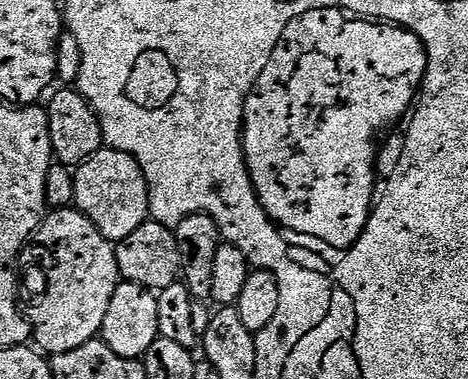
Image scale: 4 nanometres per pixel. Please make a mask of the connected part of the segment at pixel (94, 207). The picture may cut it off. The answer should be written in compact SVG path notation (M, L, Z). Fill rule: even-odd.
M102 148L95 156L76 167L75 180L76 209L81 210L103 232L103 236L116 244L122 242L135 228L149 218L149 185L131 156L118 150Z

